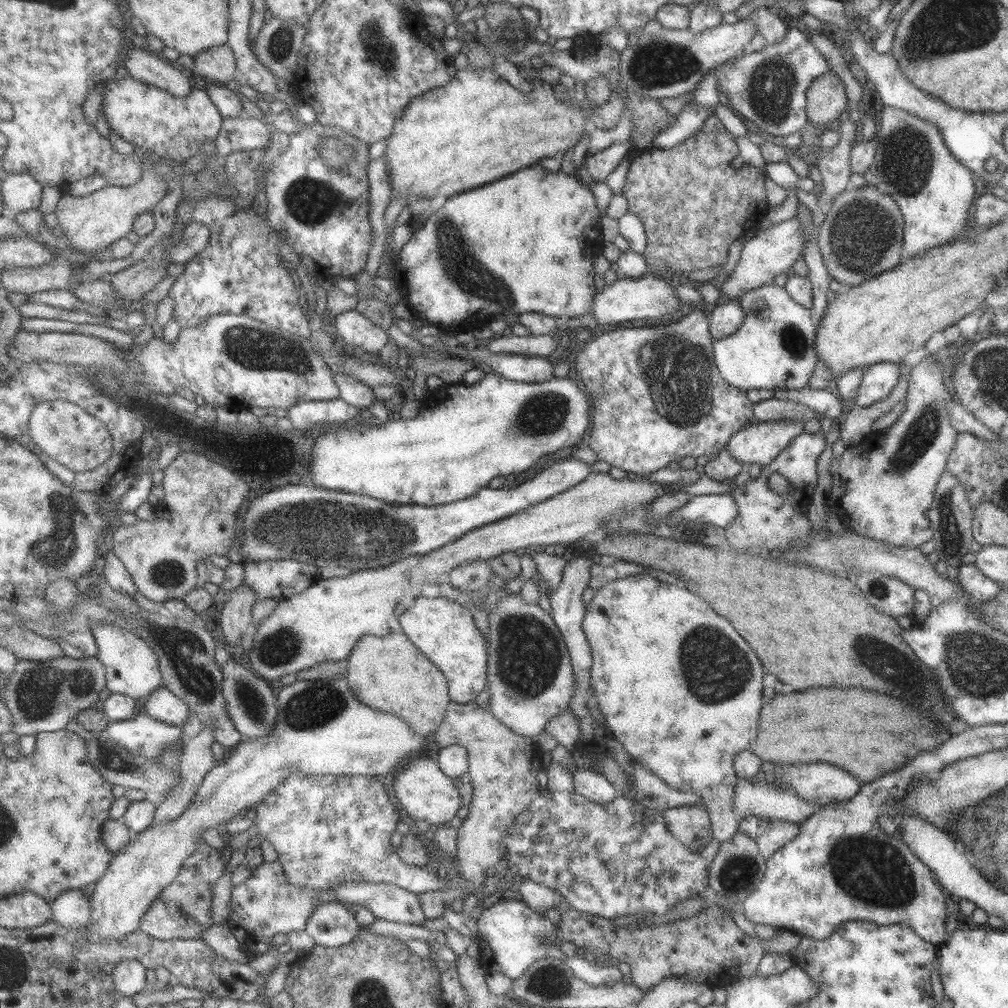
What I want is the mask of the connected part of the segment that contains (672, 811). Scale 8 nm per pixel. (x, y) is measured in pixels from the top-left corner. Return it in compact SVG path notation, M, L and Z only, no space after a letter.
M703 807L667 808L661 812L667 830L687 850L699 853L712 839L712 828Z

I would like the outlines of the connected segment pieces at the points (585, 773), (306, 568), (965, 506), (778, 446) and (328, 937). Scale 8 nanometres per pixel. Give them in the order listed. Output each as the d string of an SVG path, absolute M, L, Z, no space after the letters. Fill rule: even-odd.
M588 766L575 767L573 770L576 792L594 804L608 804L617 793L601 773L595 773Z
M293 559L249 561L244 562L243 566L245 572L242 584L249 585L257 593L257 599L272 598L278 602L295 594L301 594L321 578L321 568L317 568L316 564L299 562L299 560Z
M946 469L939 475L931 507L927 509L929 522L932 528L932 542L934 543L935 554L938 560L945 565L957 567L961 564L962 556L970 551L969 546L972 540L971 519L973 519L972 508L965 497L963 485L957 481L957 477L950 474Z
M763 421L750 423L735 432L725 449L748 469L752 464L766 466L795 436L804 431L801 421Z
M327 900L317 906L307 920L306 932L314 939L316 945L335 948L356 940L362 933L361 928L351 905Z

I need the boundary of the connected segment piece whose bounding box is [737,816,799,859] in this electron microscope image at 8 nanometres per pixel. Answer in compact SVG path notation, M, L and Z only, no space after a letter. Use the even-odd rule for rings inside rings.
M745 816L739 820L737 831L749 835L759 852L767 859L778 848L799 834L799 827L785 820L769 820L761 816Z

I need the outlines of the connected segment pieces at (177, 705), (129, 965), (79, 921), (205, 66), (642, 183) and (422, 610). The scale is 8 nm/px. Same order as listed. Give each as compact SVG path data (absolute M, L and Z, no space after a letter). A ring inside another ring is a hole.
M165 686L141 702L141 711L160 722L179 727L193 715L190 705Z
M121 960L115 967L115 988L119 997L137 996L147 990L147 967L139 960Z
M67 890L51 902L53 921L69 930L86 928L92 922L93 902L82 890Z
M229 44L203 50L196 56L196 68L193 71L201 78L209 78L223 85L236 80L238 60Z
M709 112L703 127L683 142L667 150L650 146L648 152L643 152L629 163L621 194L626 199L628 212L639 216L639 221L645 226L647 242L642 256L647 263L647 274L668 277L671 272L678 270L682 273L724 264L729 245L740 240L748 230L757 229L769 208L764 188L766 176L763 169L738 159L735 137L725 130L713 112ZM733 158L737 168L731 166Z
M419 595L415 597L414 606L397 617L395 624L445 674L452 702L475 703L479 694L489 688L487 638L479 630L469 605L459 604L447 597L426 598Z

